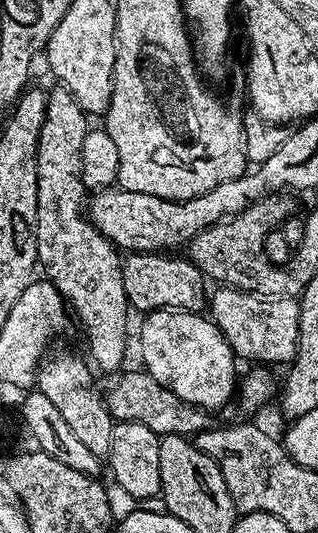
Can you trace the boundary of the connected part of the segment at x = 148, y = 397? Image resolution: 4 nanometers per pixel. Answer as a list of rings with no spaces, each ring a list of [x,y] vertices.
[[[119,372],[113,378],[115,381],[104,389],[106,407],[113,415],[115,422],[139,421],[153,433],[159,435],[171,433],[181,437],[197,435],[203,433],[205,429],[211,428],[211,414],[207,410],[198,409],[195,405],[190,405],[184,399],[180,399],[167,385],[156,383],[156,379],[152,379],[152,375],[148,372],[126,372]]]

